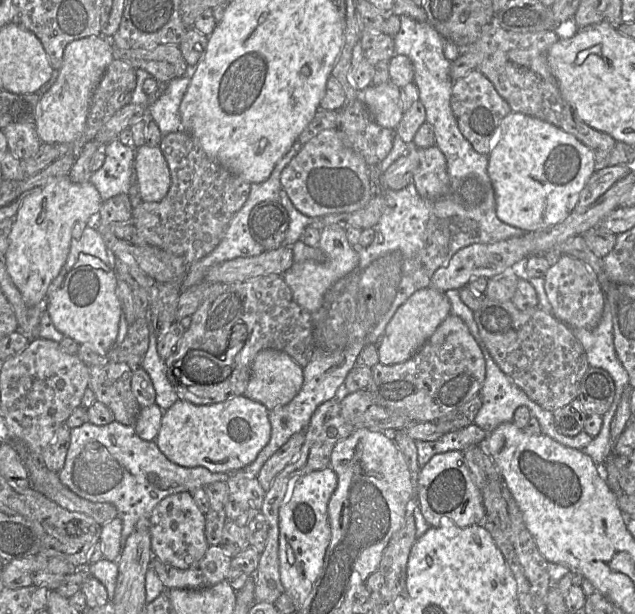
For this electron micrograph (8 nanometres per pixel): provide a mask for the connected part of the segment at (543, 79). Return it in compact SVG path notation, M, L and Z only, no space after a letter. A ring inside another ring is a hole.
M492 21L483 28L474 43L460 45L459 50L460 55L465 52L480 54L481 62L477 69L491 81L498 94L507 101L513 112L541 119L572 134L592 150L595 169L599 170L606 167L616 140L609 134L587 125L562 97L557 80L551 73L547 62L550 47L558 40L559 37L553 30L513 32L503 29Z

